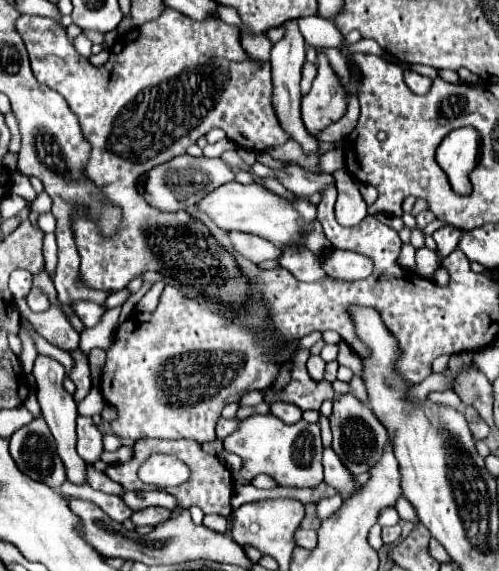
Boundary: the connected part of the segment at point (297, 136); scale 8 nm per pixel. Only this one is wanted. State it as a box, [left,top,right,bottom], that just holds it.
[270,20,318,154]

